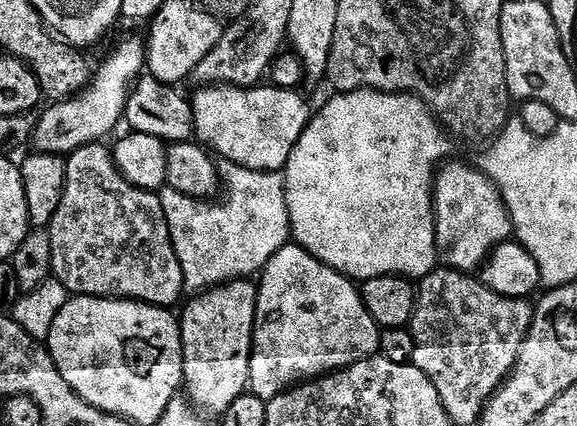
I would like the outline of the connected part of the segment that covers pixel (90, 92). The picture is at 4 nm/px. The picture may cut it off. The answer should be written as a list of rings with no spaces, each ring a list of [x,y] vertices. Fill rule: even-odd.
[[[142,39],[121,41],[116,46],[115,53],[100,68],[98,65],[91,83],[79,95],[69,100],[56,100],[47,106],[51,108],[44,107],[38,113],[39,122],[33,137],[34,151],[66,158],[81,146],[106,141],[106,136],[124,119],[127,95],[131,93],[146,63],[147,49]]]

